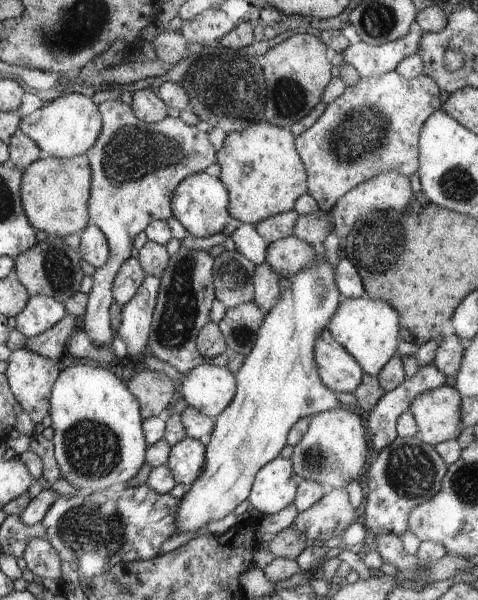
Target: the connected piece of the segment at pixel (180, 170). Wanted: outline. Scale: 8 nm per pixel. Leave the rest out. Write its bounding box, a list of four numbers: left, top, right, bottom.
[82,100,216,346]

